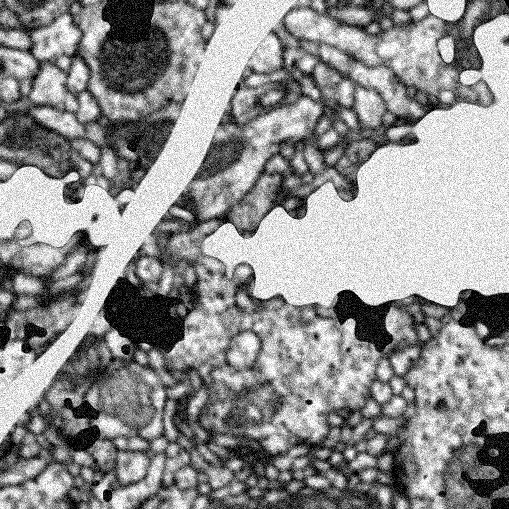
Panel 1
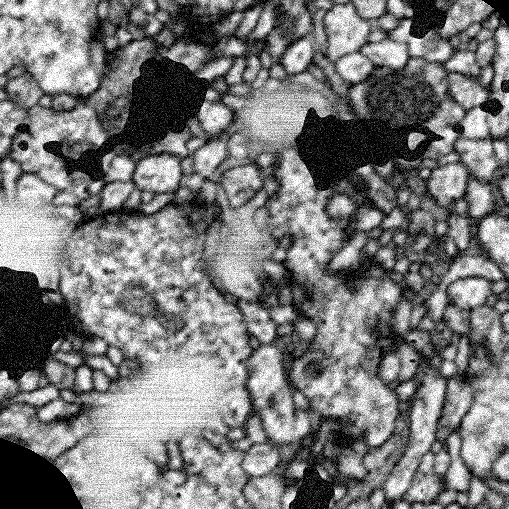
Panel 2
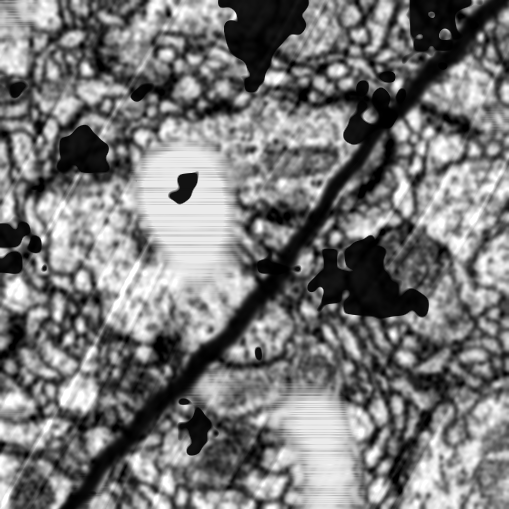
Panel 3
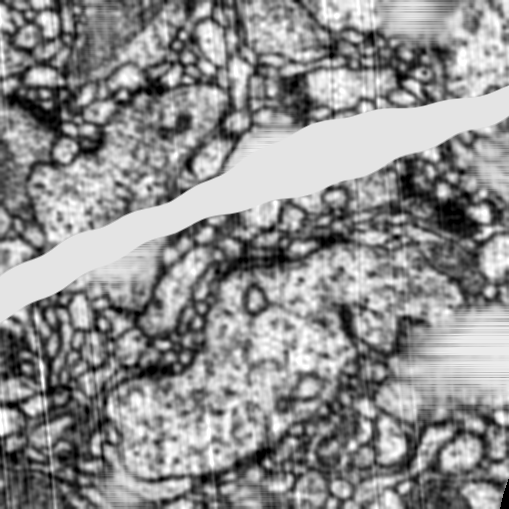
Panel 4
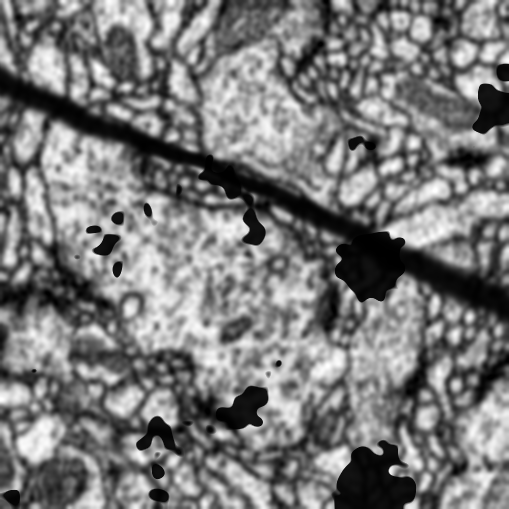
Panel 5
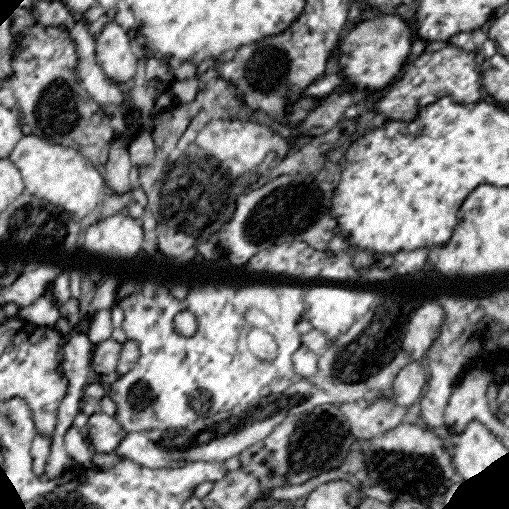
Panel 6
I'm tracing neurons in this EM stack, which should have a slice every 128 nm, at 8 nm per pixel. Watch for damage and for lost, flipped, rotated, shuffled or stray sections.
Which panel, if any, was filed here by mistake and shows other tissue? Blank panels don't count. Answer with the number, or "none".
6

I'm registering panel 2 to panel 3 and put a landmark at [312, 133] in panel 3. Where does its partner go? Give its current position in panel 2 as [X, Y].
[133, 325]

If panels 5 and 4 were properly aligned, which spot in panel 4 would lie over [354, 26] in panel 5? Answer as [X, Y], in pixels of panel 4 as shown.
[35, 75]

